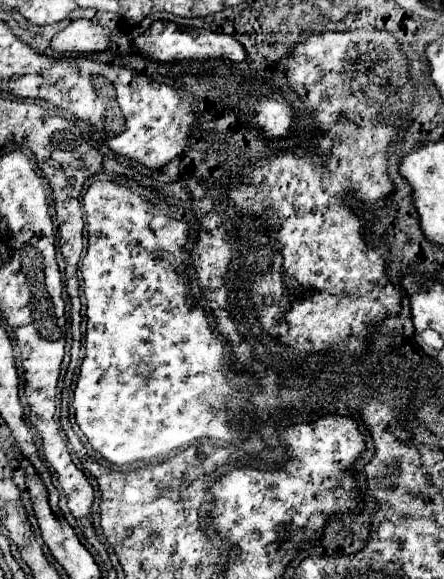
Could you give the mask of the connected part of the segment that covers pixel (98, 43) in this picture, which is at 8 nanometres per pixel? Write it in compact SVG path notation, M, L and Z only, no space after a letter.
M75 20L65 30L61 30L53 40L51 48L57 54L91 54L103 52L109 46L109 30L89 20Z

